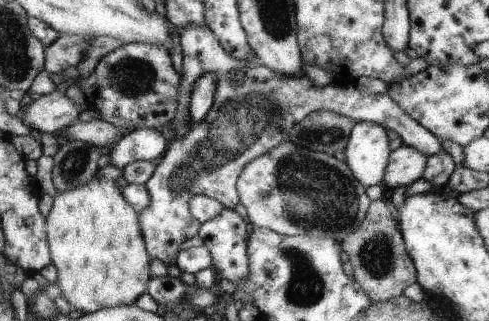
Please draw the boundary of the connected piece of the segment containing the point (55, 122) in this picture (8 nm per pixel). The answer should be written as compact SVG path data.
M57 88L28 106L20 117L25 125L37 132L57 136L63 128L77 120L79 114L76 104Z

